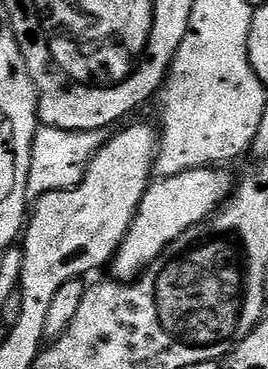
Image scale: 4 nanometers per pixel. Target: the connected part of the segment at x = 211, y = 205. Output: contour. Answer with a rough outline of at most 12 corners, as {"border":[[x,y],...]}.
{"border":[[218,165],[151,182],[112,260],[139,278],[214,214],[236,179]]}

